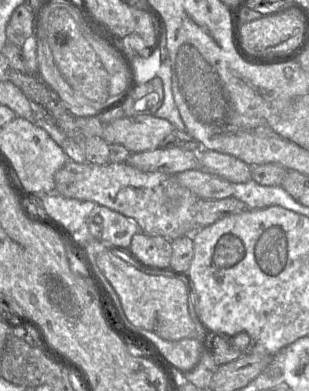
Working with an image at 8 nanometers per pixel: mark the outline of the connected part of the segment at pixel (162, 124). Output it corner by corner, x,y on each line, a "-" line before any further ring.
145,114
137,117
122,117
111,123
104,124
102,139
109,145
121,144
131,153
156,150
163,140
174,131
175,127
168,120

